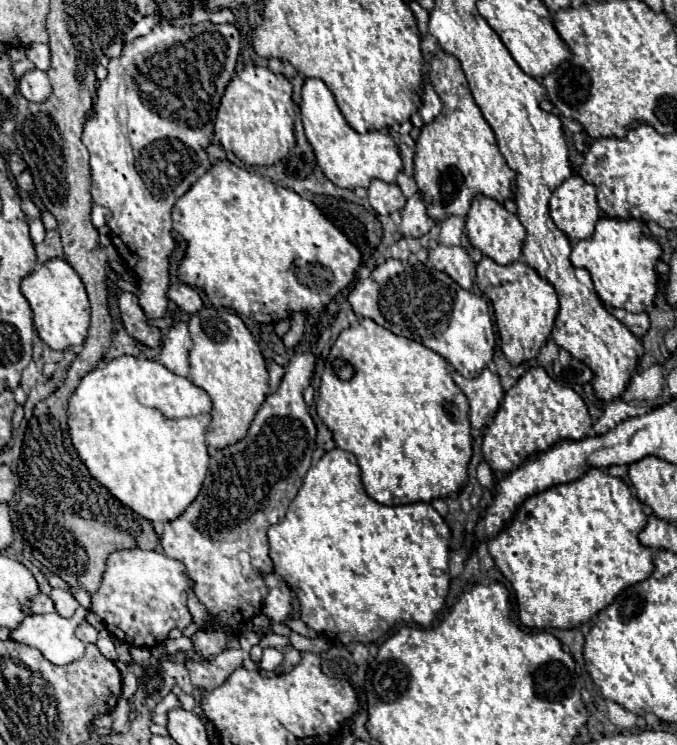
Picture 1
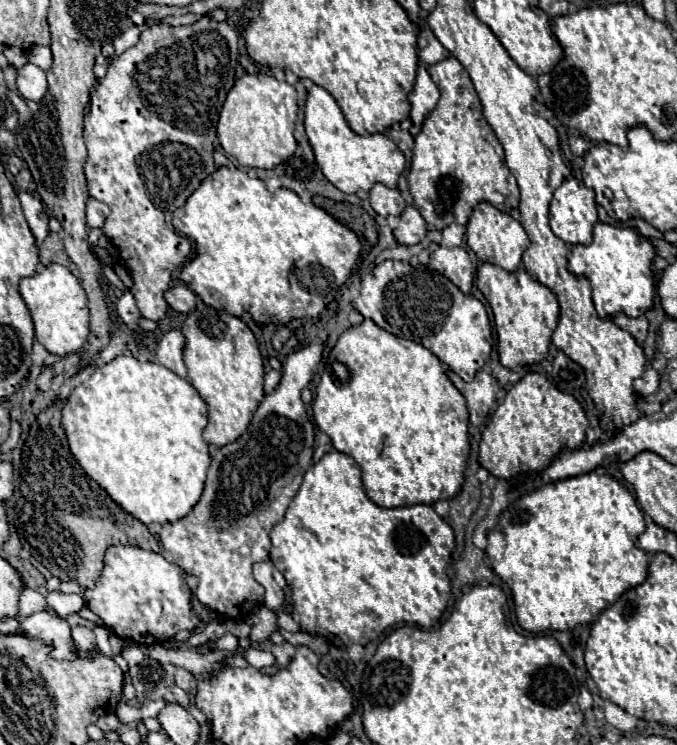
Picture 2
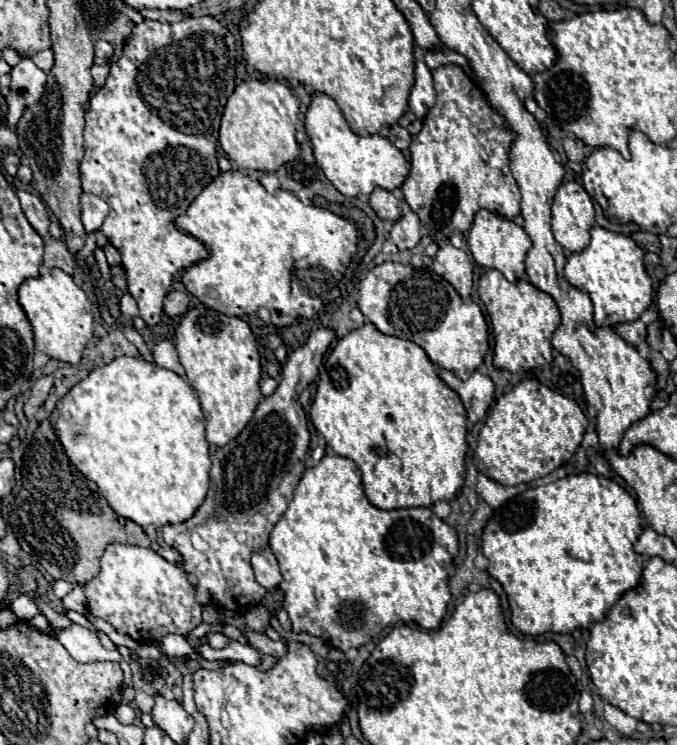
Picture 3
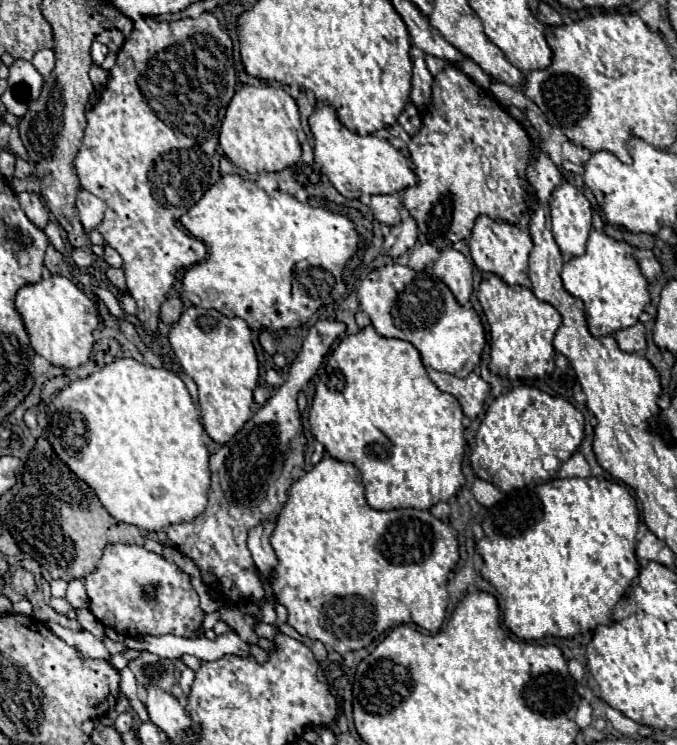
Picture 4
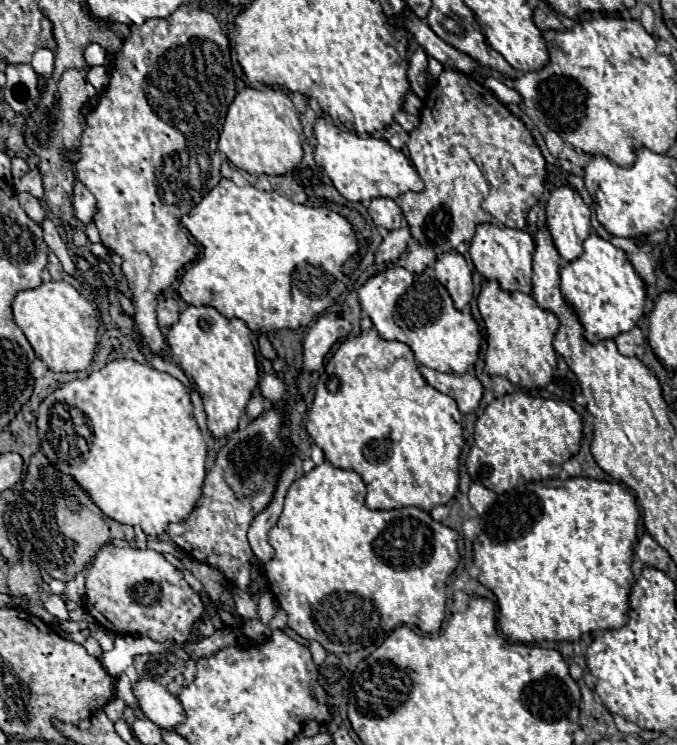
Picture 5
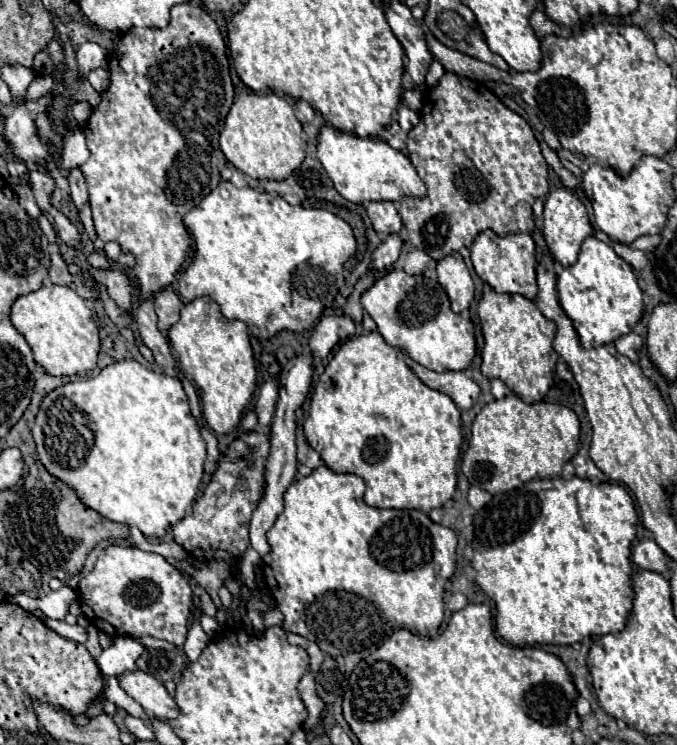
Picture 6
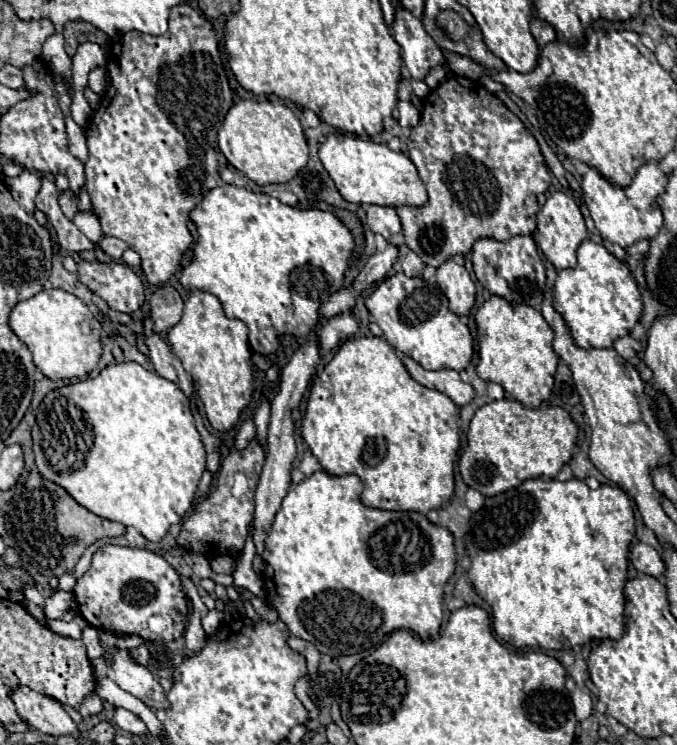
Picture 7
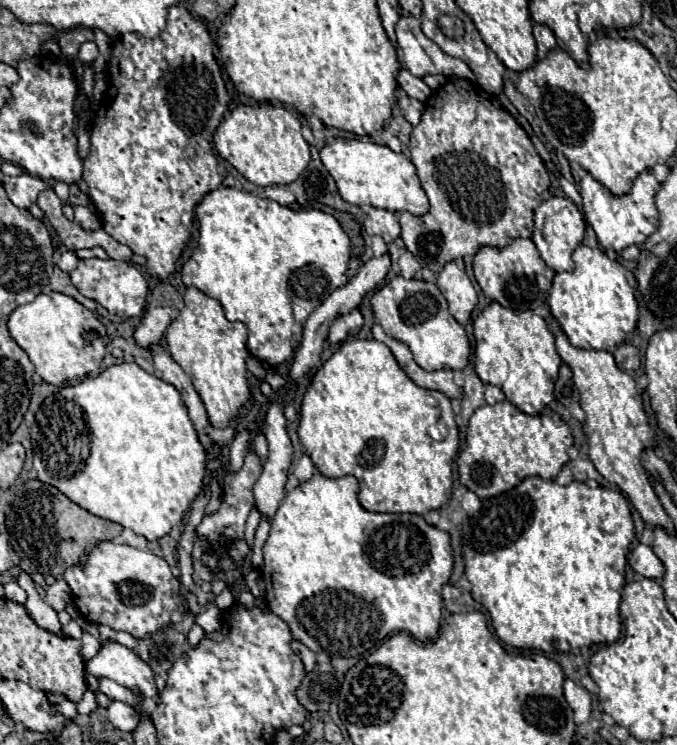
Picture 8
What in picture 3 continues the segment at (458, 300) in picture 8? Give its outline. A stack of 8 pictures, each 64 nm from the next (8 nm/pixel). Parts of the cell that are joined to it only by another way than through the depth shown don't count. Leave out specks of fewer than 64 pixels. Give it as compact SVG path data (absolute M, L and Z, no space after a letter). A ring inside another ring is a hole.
M450 244L442 246L436 254L436 258L433 259L432 270L438 276L442 276L446 282L450 282L462 300L468 300L468 296L472 292L474 266L464 250L454 248Z

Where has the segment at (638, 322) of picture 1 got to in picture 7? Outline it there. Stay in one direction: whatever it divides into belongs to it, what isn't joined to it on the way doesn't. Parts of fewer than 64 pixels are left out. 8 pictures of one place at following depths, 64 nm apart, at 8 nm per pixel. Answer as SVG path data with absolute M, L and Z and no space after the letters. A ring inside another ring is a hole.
M624 336L620 340L616 340L614 344L614 350L618 352L618 356L622 356L630 366L638 366L640 358L638 358L638 352L640 352L640 342L634 340L632 336Z

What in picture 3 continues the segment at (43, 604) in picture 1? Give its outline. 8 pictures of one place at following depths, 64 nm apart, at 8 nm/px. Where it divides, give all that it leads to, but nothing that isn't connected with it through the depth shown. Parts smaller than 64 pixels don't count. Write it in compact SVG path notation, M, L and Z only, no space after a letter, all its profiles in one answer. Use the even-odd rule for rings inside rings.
M26 594L14 598L12 604L10 604L10 610L12 610L12 612L16 614L16 618L20 618L20 620L32 620L32 618L38 614L38 608L36 608L36 604L34 604L34 598L32 598L32 596L26 596Z

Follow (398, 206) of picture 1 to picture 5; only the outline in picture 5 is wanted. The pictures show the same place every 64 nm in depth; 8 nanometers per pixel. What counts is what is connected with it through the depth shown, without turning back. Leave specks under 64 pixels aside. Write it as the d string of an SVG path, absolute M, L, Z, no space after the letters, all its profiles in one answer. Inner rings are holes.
M374 198L368 206L368 214L372 216L372 220L378 228L398 230L404 224L402 212L392 198Z

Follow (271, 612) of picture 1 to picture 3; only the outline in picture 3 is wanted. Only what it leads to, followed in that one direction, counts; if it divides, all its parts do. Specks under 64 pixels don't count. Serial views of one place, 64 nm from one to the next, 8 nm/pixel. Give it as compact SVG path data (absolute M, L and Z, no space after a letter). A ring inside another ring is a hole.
M264 546L256 552L252 552L252 568L254 568L254 574L256 574L256 580L266 588L266 590L272 590L280 584L282 576L280 576L280 570L278 570L278 560L276 556L272 554L270 546Z

